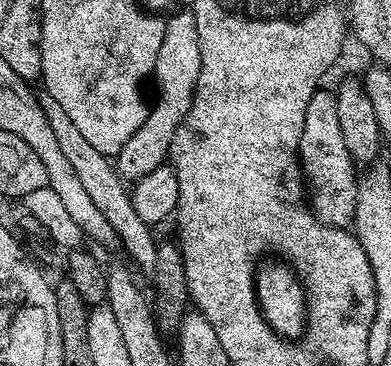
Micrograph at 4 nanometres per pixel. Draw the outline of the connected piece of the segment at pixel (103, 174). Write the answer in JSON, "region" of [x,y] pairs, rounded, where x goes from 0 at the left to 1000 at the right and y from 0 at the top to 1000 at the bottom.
{"region":[[[113,251],[100,260],[100,273],[118,328],[128,328],[128,350],[138,350],[138,372],[148,380],[148,396],[159,402],[159,418],[169,423],[169,437],[179,437],[199,492],[210,492],[210,514],[220,514],[230,546],[240,546],[251,574],[271,590],[281,623],[292,623],[304,669],[317,669],[320,689],[368,735],[368,743],[384,743],[399,730],[404,661],[402,653],[389,653],[391,631],[368,609],[363,590],[343,579],[338,533],[320,489],[297,473],[297,456],[281,440],[279,423],[251,415],[251,404],[235,402],[220,372],[199,361],[197,344],[179,328],[179,317],[169,317],[166,301],[148,287],[148,273],[138,273],[138,262]]]}

